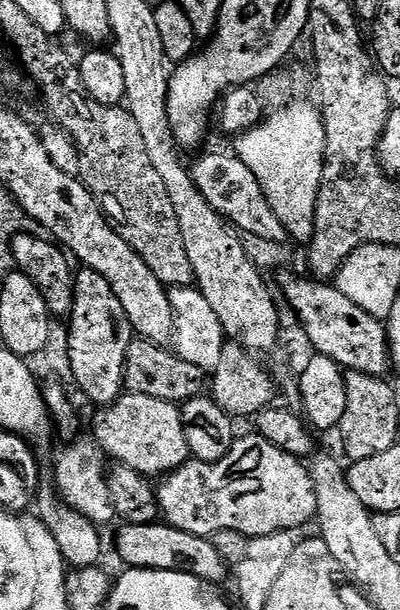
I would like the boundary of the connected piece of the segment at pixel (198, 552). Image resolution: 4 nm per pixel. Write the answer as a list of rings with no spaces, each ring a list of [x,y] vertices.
[[[126,524],[120,525],[117,532],[117,556],[125,563],[126,569],[142,568],[143,570],[167,570],[191,574],[209,584],[224,585],[227,565],[215,550],[212,539],[195,534],[187,534],[187,530],[172,528],[170,524]]]

